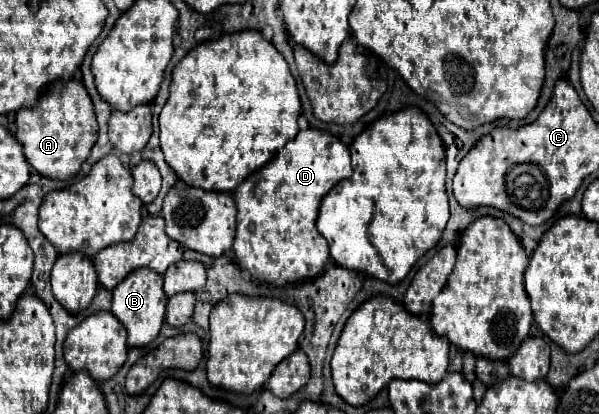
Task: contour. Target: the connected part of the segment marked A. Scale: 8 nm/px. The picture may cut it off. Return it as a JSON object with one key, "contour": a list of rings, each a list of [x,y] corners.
{"contour":[[[78,80],[54,82],[46,88],[34,108],[16,114],[16,140],[24,148],[28,164],[46,178],[68,180],[76,176],[98,140],[98,122],[90,94]]]}

